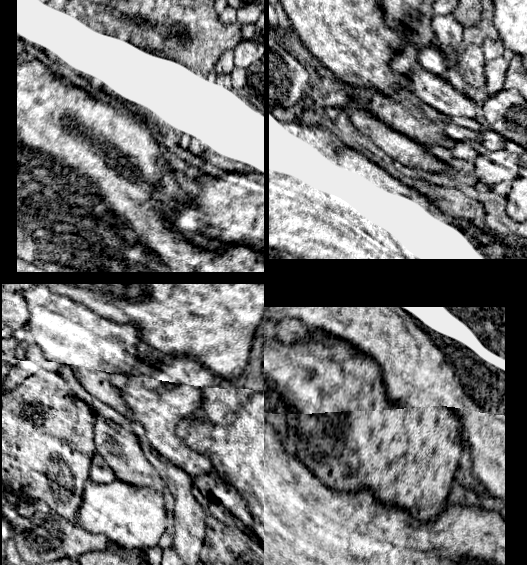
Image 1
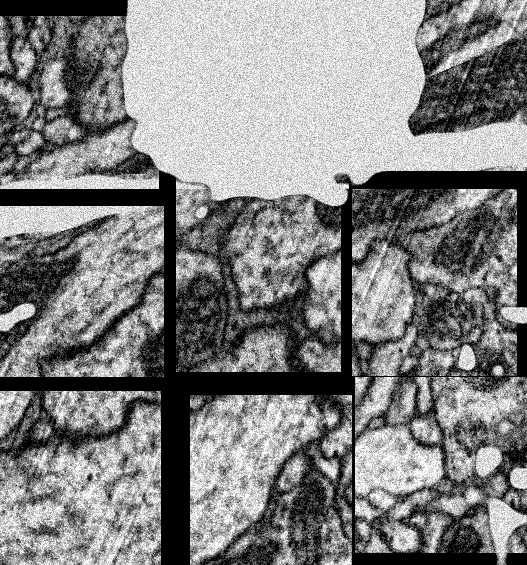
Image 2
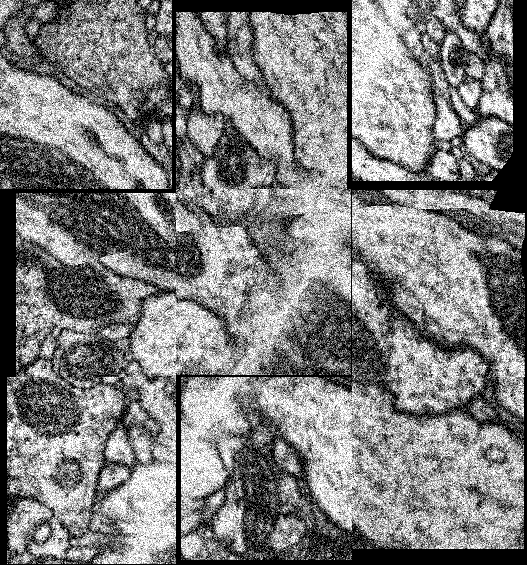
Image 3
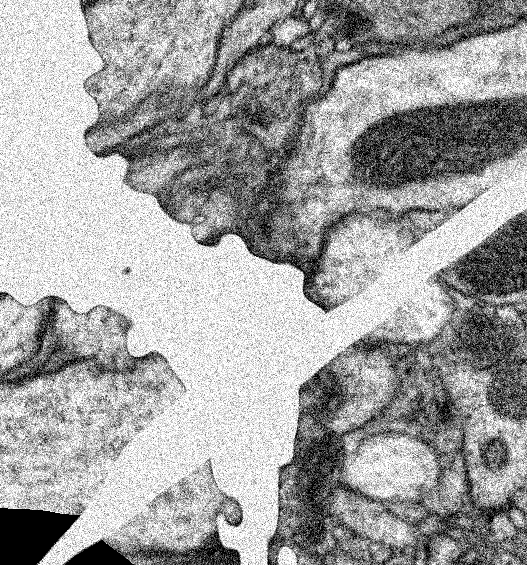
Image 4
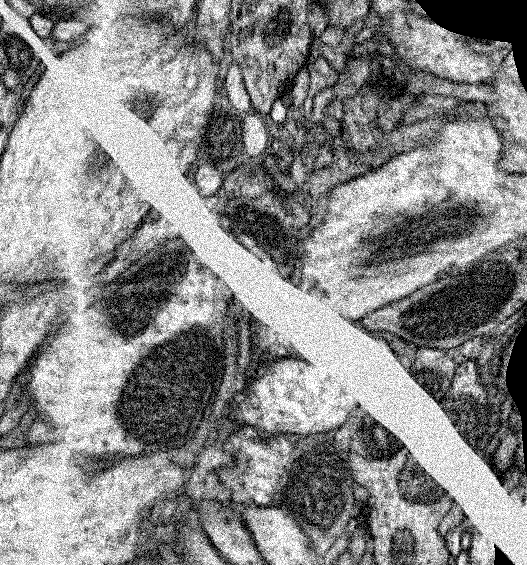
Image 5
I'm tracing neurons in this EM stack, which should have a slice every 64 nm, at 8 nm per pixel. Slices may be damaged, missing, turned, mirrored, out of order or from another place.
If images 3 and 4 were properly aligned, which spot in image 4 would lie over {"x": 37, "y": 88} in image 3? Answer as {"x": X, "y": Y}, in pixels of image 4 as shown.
{"x": 482, "y": 47}

